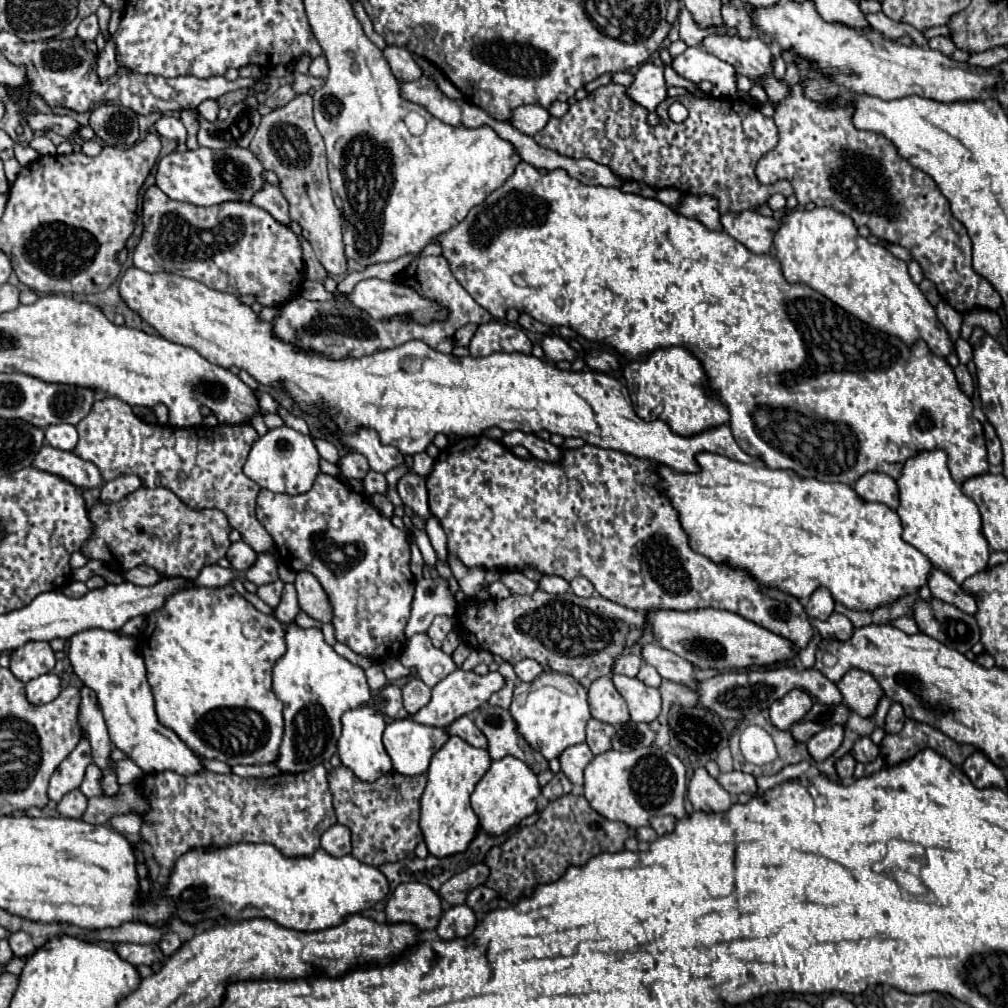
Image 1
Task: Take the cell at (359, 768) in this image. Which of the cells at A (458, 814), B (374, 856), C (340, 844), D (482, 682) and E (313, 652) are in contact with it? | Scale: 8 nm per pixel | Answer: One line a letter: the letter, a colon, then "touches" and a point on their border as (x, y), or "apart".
A: apart
B: touches (363, 779)
C: apart
D: apart
E: touches (341, 725)

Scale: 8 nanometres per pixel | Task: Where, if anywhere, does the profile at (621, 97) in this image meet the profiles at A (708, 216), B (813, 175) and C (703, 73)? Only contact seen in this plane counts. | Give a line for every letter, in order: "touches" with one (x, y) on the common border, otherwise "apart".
A: touches (710, 195)
B: touches (766, 153)
C: touches (722, 98)

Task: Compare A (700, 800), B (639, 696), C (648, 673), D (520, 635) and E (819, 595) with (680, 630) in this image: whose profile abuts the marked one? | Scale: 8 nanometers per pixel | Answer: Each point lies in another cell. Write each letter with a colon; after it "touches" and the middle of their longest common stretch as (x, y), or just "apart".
A: apart
B: apart
C: apart
D: touches (646, 619)
E: apart

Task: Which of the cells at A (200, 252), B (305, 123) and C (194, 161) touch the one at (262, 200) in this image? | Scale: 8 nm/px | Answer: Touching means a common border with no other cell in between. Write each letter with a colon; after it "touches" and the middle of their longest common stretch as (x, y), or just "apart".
A: touches (268, 213)
B: touches (286, 201)
C: touches (257, 191)

